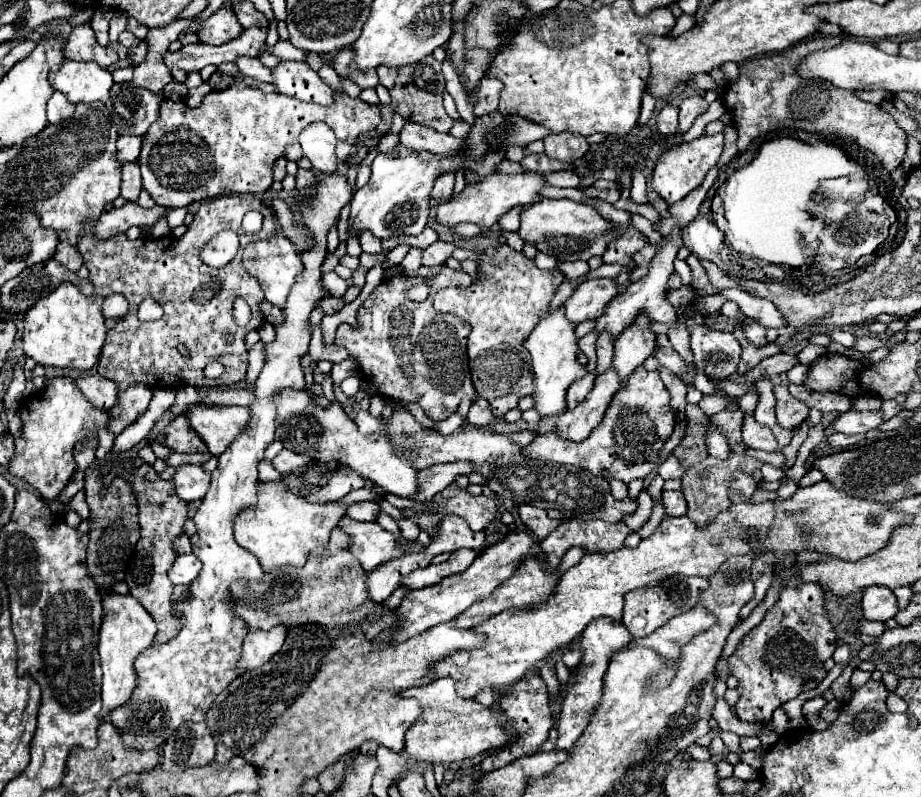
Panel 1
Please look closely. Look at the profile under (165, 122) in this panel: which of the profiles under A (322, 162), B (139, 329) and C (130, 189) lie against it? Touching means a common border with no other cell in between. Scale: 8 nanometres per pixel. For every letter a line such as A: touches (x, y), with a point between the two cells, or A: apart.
A: touches (322, 122)
B: touches (217, 196)
C: touches (140, 174)

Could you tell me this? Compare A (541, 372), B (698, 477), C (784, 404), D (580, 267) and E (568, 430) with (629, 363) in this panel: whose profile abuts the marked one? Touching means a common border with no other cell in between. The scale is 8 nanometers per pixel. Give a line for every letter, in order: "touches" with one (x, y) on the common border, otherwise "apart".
A: apart
B: apart
C: apart
D: apart
E: touches (616, 374)

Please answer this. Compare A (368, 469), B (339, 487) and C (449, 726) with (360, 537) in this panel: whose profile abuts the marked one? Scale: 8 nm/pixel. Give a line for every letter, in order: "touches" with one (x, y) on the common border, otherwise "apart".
A: apart
B: apart
C: apart

